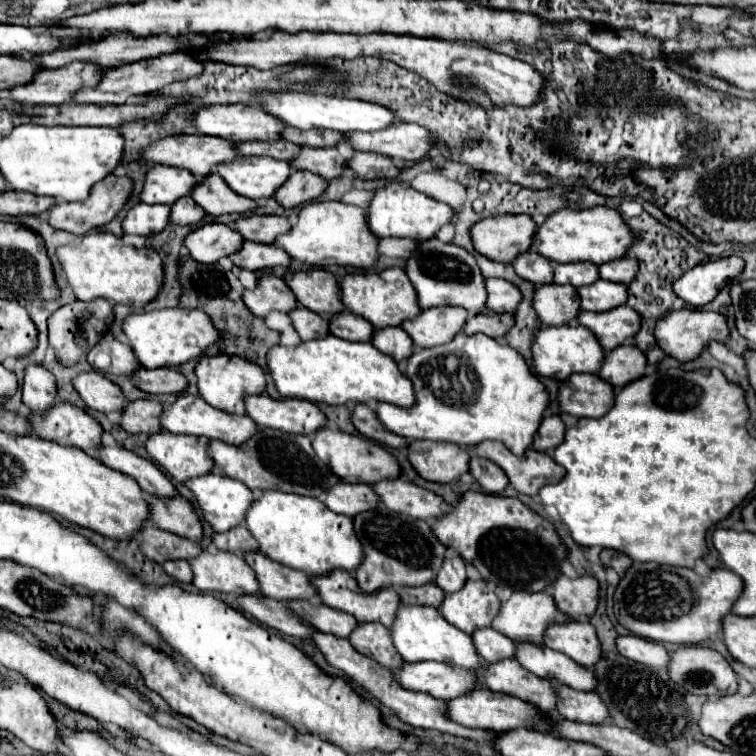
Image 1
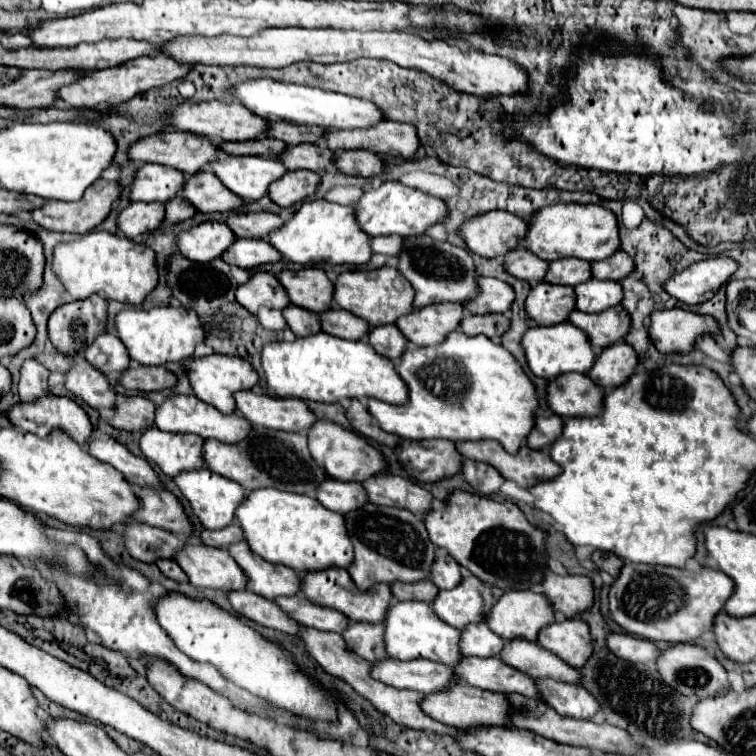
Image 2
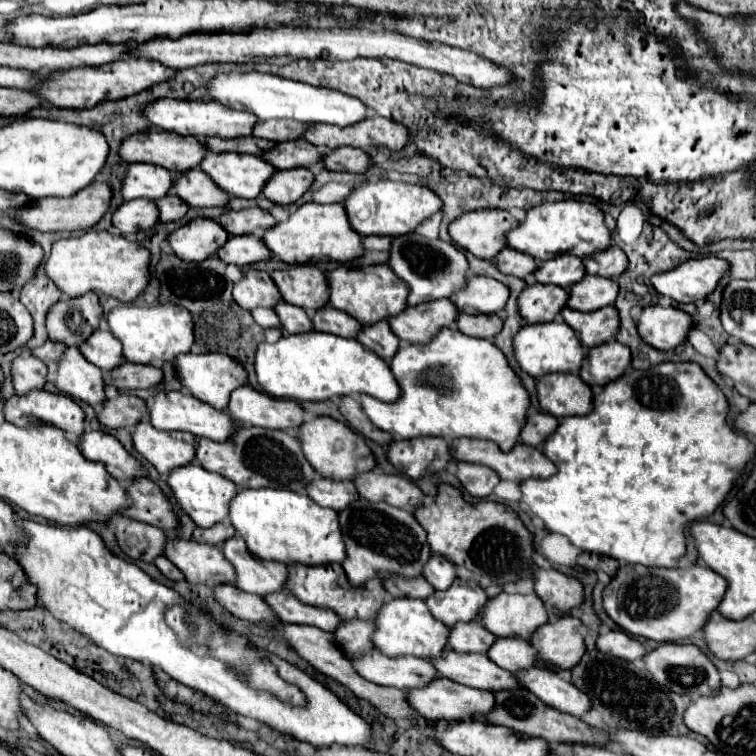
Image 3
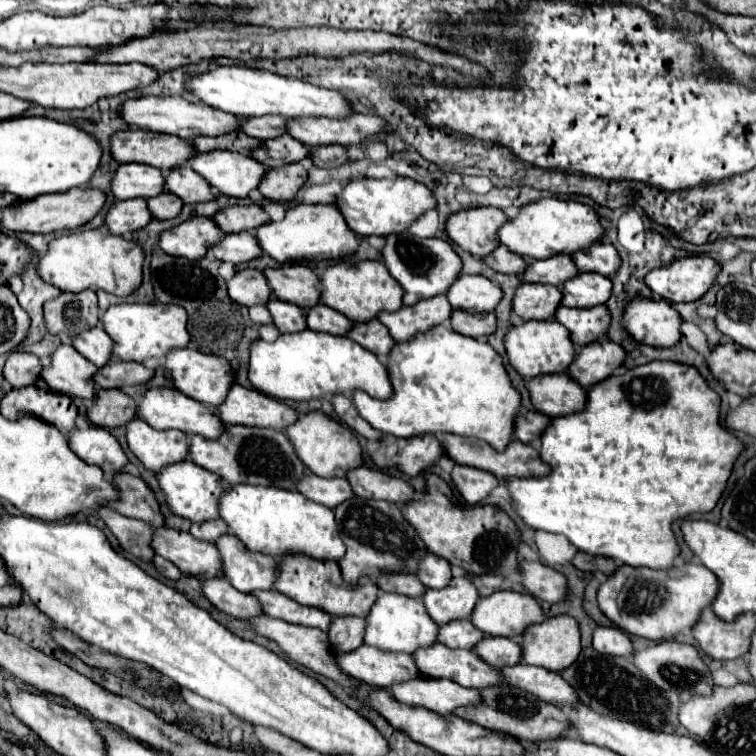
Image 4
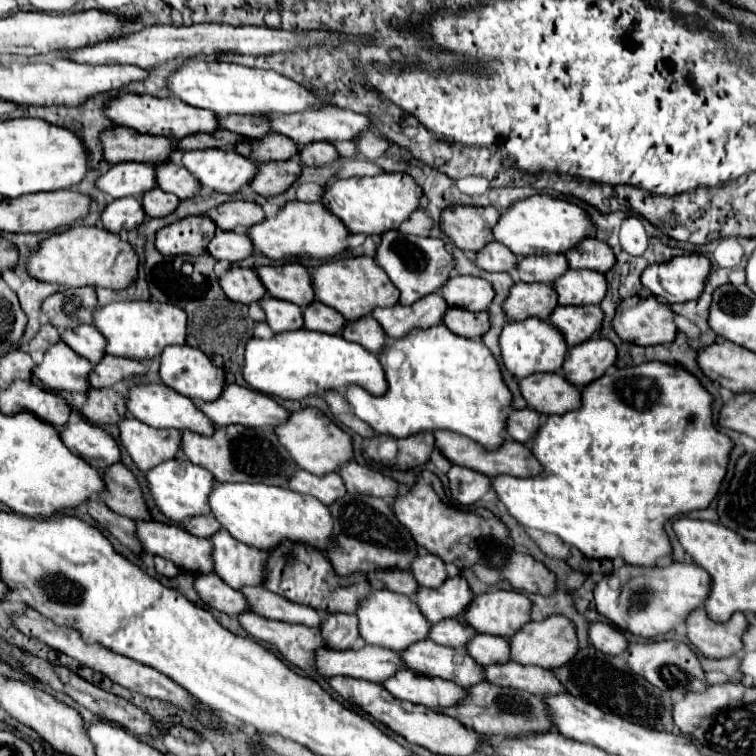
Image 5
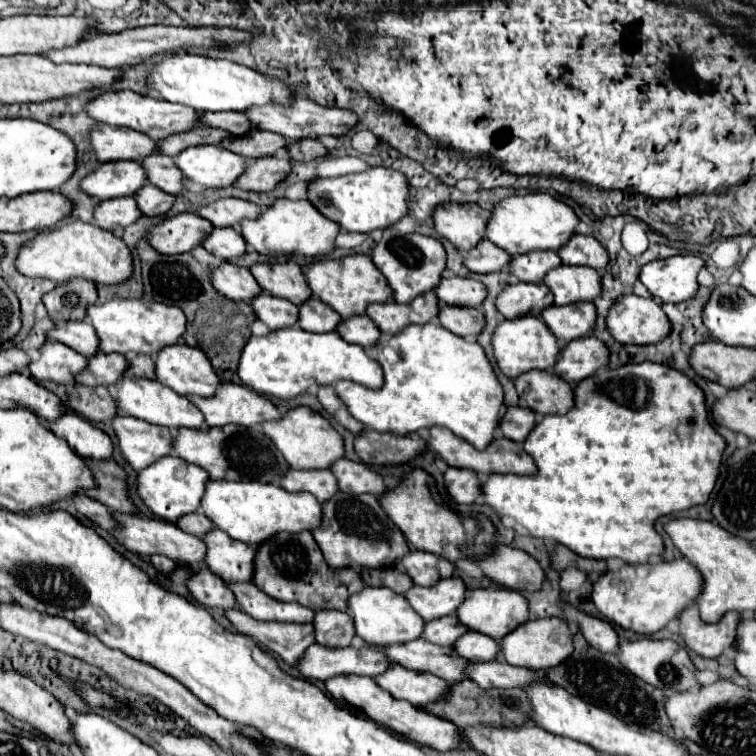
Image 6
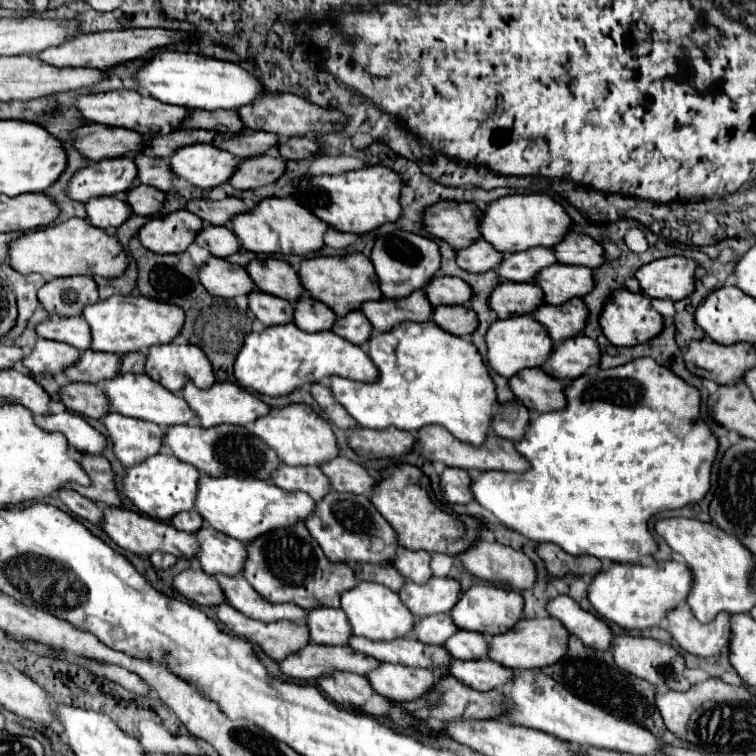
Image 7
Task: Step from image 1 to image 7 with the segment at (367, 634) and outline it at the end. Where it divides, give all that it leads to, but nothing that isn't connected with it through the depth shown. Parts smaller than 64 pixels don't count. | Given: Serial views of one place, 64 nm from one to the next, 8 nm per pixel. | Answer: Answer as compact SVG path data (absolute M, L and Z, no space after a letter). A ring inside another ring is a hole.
M314 608L308 612L306 624L316 644L344 646L348 644L348 636L352 636L352 628L342 608Z

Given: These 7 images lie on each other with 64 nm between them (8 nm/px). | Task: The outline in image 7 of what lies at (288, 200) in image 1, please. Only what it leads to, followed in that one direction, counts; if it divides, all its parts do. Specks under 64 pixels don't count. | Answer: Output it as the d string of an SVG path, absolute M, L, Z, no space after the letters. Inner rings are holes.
M252 156L238 164L236 172L230 178L230 184L238 190L256 190L260 186L272 184L284 172L286 160L280 156Z

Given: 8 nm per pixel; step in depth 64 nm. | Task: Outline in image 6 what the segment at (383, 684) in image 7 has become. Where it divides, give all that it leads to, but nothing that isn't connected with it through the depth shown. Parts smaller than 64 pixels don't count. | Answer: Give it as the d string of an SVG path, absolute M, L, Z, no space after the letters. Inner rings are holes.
M392 664L384 674L376 676L374 680L394 698L408 700L414 706L432 704L432 700L440 700L440 696L444 696L444 688L448 688L448 682L434 674L414 672L398 664Z

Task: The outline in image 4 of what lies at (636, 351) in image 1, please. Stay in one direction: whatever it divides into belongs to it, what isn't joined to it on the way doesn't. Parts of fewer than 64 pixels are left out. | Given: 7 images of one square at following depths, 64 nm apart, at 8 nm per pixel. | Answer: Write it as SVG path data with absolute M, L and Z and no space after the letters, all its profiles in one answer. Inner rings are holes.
M608 338L592 342L578 350L576 360L570 366L570 376L584 388L592 388L600 380L606 380L624 362L624 348Z

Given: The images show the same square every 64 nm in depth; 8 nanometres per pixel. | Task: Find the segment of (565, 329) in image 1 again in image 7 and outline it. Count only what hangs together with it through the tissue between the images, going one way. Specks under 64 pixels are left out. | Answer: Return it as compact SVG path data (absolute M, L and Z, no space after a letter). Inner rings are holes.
M532 314L496 320L486 334L486 344L488 344L490 366L504 378L512 378L516 372L520 372L524 368L536 368L536 366L540 368L554 350L552 338L548 336L548 330L544 328L544 324L534 320Z

